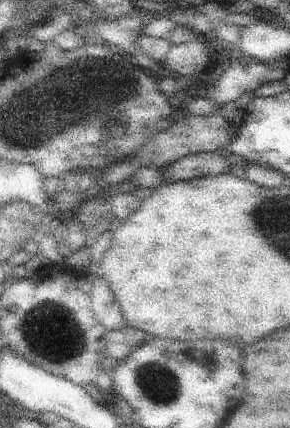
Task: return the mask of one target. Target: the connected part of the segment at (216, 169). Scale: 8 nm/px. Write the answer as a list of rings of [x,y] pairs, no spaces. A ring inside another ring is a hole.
[[[209,151],[188,154],[178,161],[159,168],[162,168],[163,183],[176,183],[207,175],[220,175],[229,173],[231,169],[226,157]]]

